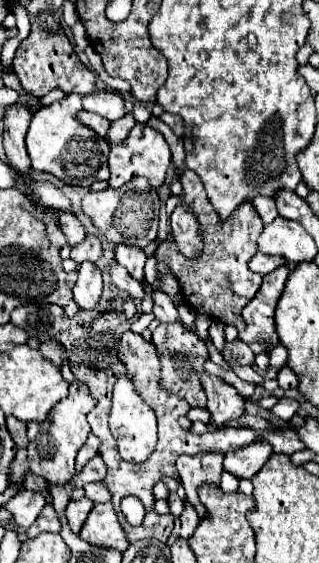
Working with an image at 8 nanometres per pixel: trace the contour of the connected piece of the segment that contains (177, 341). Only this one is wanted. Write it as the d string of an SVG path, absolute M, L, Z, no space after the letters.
M163 323L153 331L151 343L155 345L161 359L161 389L171 391L173 395L189 401L191 407L205 407L207 399L199 375L205 373L203 363L209 359L205 341L201 341L193 331L185 329L181 323Z

